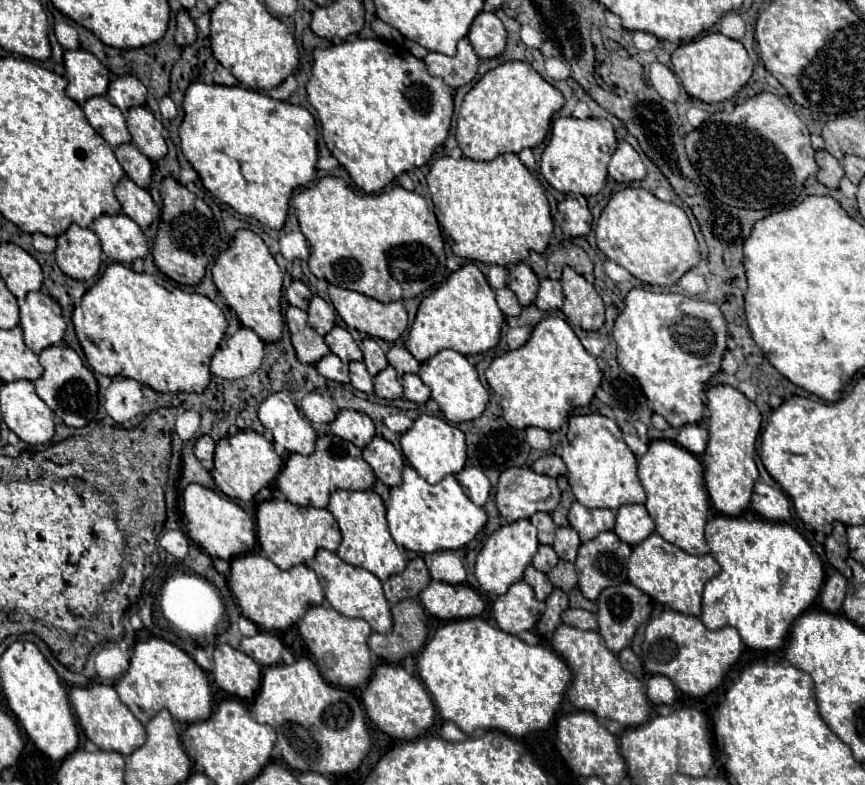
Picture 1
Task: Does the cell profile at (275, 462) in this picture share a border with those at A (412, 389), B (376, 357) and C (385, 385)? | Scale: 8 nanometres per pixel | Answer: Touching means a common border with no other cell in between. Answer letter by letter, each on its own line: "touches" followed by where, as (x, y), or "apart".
A: apart
B: apart
C: apart

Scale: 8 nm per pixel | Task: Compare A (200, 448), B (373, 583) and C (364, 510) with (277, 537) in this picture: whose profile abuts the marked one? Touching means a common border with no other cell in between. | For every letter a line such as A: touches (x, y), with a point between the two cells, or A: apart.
A: apart
B: touches (321, 548)
C: touches (337, 525)

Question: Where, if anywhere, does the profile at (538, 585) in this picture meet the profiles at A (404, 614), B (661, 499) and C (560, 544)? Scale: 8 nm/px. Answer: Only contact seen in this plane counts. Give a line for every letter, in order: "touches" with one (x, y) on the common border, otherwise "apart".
A: apart
B: apart
C: apart

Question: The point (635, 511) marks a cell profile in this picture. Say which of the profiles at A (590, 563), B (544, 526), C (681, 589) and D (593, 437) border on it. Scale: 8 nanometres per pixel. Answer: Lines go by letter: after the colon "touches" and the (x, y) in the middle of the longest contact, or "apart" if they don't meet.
A: touches (621, 538)
B: apart
C: touches (644, 539)
D: touches (629, 503)

